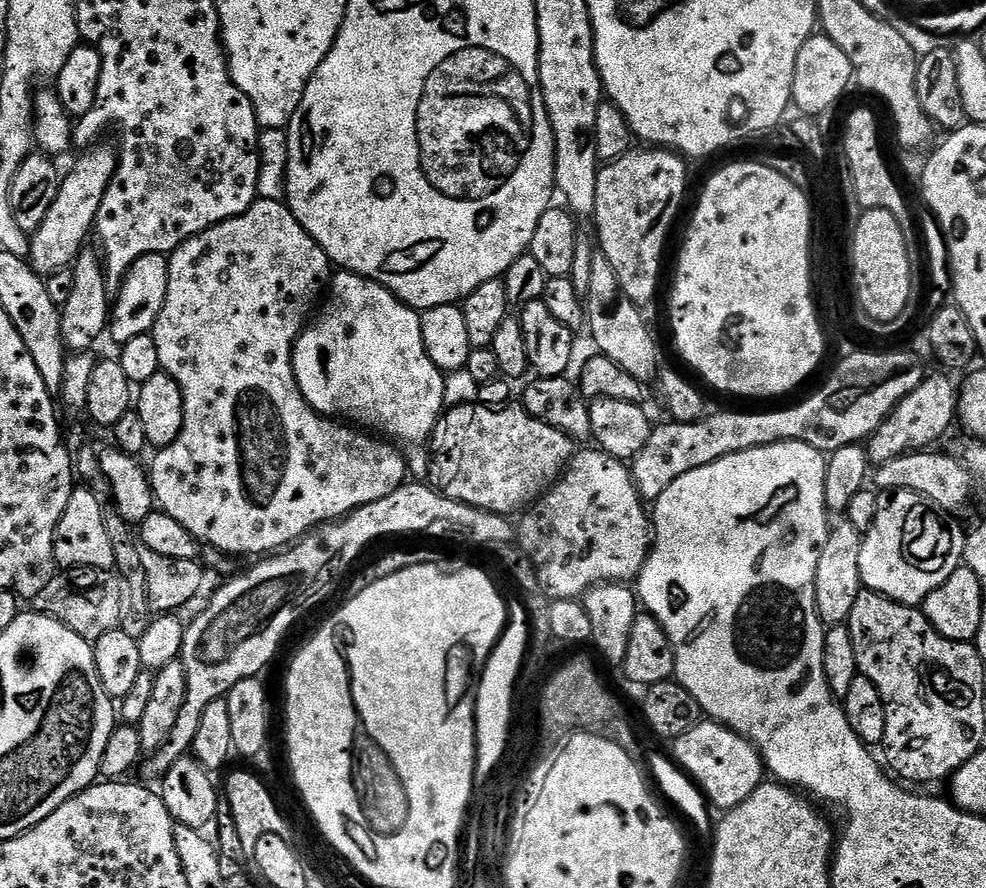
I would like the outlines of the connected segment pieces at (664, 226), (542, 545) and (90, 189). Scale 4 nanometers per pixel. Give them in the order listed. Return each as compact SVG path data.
M648 146L643 150L645 152L629 150L623 156L615 157L601 167L596 179L594 217L599 251L604 252L610 266L614 266L614 274L618 274L618 282L626 298L630 298L630 302L638 306L650 303L660 288L660 267L664 264L664 247L668 244L668 231L671 230L672 223L680 212L680 203L683 202L684 191L688 188L688 168L684 165L687 164L685 157L675 151L655 146Z
M593 450L593 452L577 451L569 460L567 468L557 479L556 483L527 509L525 518L515 529L514 536L520 540L520 552L533 563L537 570L537 578L540 583L540 592L548 595L549 601L554 600L580 600L592 588L597 588L599 584L627 584L631 585L639 577L640 572L644 569L644 563L648 560L648 553L652 551L652 541L654 539L654 528L650 523L650 512L646 509L645 501L640 499L640 491L636 489L636 482L632 478L631 467L623 460L615 460L610 454Z
M100 142L95 146L83 149L79 155L76 165L61 179L58 194L54 198L54 202L50 202L50 210L46 210L46 218L42 218L42 226L38 226L38 230L31 233L30 236L30 263L41 274L51 274L67 268L80 255L85 247L84 239L87 238L88 232L90 236L96 223L98 206L102 206L102 198L116 173L118 152L115 147L107 148L104 142Z

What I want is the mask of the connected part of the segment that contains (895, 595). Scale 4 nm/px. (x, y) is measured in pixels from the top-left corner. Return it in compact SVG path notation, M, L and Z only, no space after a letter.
M917 492L881 495L878 514L864 536L859 559L861 585L900 604L923 605L924 599L962 566L966 532L956 520L953 513L940 511Z

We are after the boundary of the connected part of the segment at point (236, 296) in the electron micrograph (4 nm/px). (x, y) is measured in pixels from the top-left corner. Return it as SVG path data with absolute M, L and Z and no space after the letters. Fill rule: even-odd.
M259 198L240 216L223 220L221 224L215 224L213 228L208 228L202 234L191 236L185 244L179 244L175 252L168 256L166 302L150 334L154 338L154 346L158 346L158 362L162 371L170 378L174 378L174 382L178 382L182 390L184 421L176 441L170 446L159 449L152 460L152 468L150 464L152 495L159 511L170 514L174 522L182 522L182 526L186 526L186 530L190 530L192 537L201 545L209 544L207 546L209 549L223 552L229 558L235 558L235 556L260 558L265 554L279 553L297 543L309 532L349 515L363 504L378 502L378 498L386 498L394 494L394 490L401 488L409 475L405 453L395 443L377 438L367 431L357 430L339 419L321 416L311 408L300 393L300 387L292 369L292 345L309 323L316 299L320 295L321 299L329 287L328 268L330 269L328 255L314 242L314 238L302 227L298 218L294 218L287 203Z

